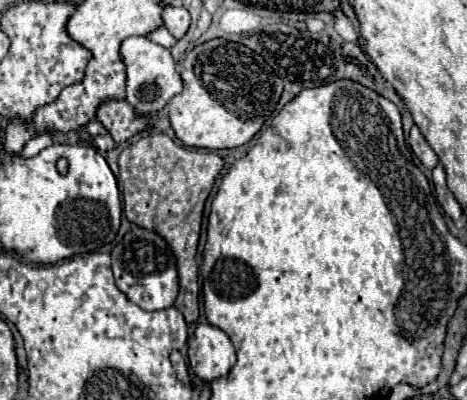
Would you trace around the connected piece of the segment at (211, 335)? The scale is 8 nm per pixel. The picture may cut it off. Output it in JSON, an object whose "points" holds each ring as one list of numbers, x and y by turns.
{"points":[[202,322,188,340,190,372,204,382,218,380,230,372,236,362,236,352,230,338,216,326]]}

